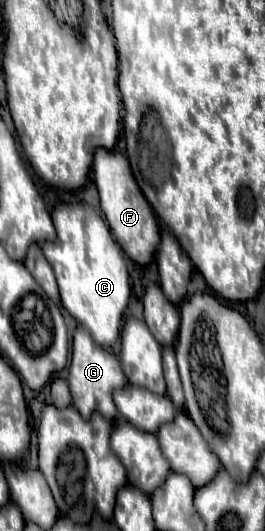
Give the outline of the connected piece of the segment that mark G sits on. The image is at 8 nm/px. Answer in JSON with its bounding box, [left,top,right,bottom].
[67,328,127,422]

